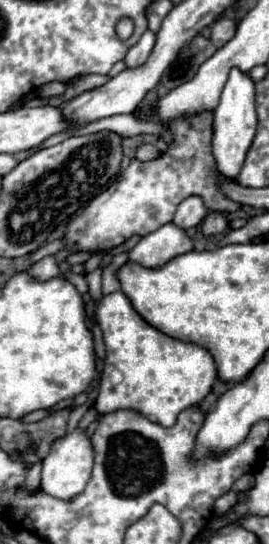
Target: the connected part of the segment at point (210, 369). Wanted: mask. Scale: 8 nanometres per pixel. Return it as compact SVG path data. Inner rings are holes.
M122 291L102 297L96 317L106 345L100 391L94 403L100 415L130 409L152 423L172 427L184 409L202 403L202 399L210 393L212 383L216 381L212 355L204 347L172 339L150 327L134 311L130 299Z

